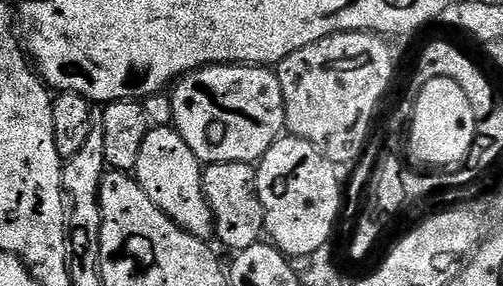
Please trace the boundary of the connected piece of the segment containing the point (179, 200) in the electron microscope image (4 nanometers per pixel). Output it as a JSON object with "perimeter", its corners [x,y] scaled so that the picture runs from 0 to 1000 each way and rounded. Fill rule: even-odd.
{"perimeter":[[[298,444],[284,514],[276,524],[276,566],[268,591],[272,647],[366,811],[378,811],[398,839],[414,843],[425,822],[423,752],[404,664],[404,577],[392,542],[364,497],[352,451]]]}

